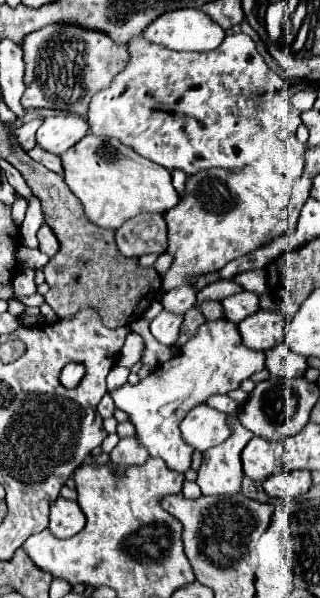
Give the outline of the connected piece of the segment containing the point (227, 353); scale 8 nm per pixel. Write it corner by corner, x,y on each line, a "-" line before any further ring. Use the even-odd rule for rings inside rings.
229,319
205,321
197,335
181,347
181,355
161,363
145,381
137,385
125,383
111,391
117,409
129,413
139,443
149,451
151,457
161,457
169,469
185,473
191,467
193,449
181,439
179,423
195,407
217,393
229,393
249,379
253,373
265,369
265,353
253,351
241,343
237,325

